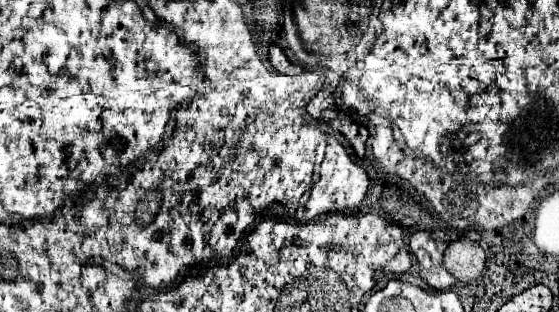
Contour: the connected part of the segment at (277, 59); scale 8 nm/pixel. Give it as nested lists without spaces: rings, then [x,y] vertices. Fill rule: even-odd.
[[[270,44],[270,62],[278,72],[282,72],[282,74],[290,72],[292,62],[286,58],[286,54],[282,52],[282,48],[278,44]]]

